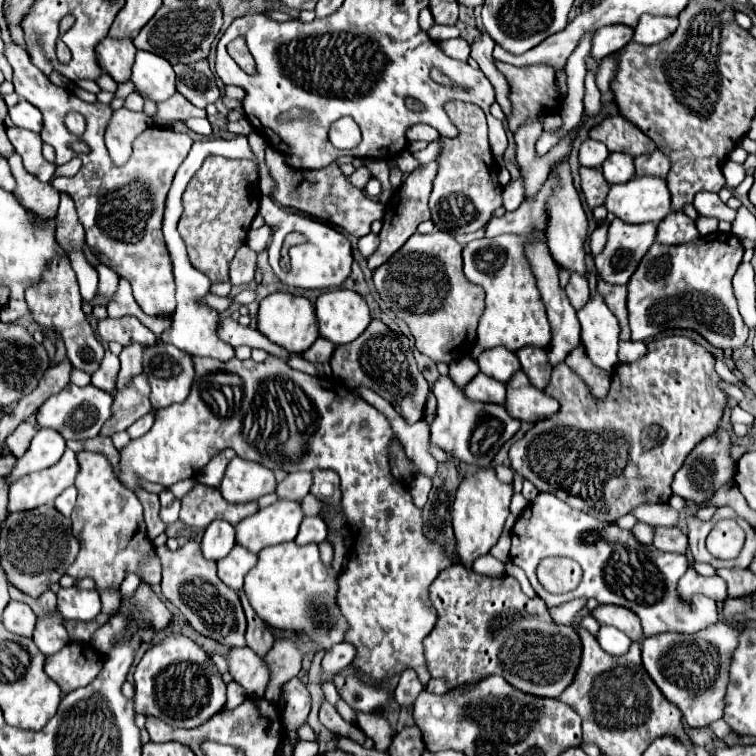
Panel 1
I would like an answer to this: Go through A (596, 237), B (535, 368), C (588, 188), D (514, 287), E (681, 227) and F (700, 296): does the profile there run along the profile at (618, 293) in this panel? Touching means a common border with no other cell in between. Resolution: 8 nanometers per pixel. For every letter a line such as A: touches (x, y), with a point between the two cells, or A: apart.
A: apart
B: apart
C: apart
D: apart
E: apart
F: touches (627, 313)

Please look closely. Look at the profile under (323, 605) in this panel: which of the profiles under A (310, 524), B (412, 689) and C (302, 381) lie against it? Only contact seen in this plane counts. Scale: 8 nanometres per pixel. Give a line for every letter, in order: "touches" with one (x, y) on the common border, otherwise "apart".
A: touches (304, 544)
B: apart
C: touches (337, 608)

